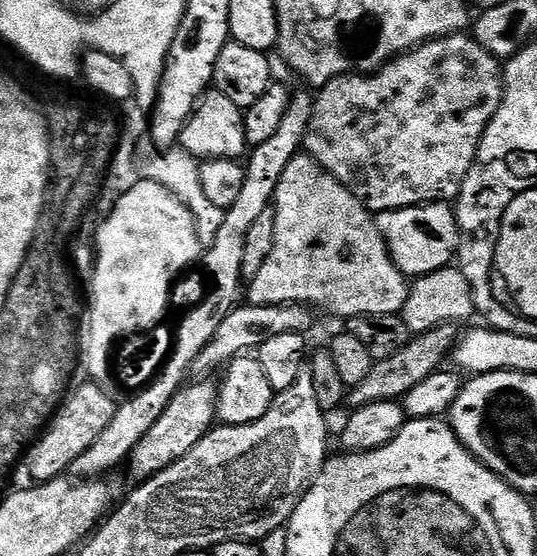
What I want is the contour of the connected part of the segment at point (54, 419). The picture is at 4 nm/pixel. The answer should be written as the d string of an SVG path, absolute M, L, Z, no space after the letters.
M95 382L83 383L76 389L73 387L63 397L62 403L49 419L44 431L22 457L22 468L24 464L29 478L32 479L29 481L33 485L61 479L71 469L72 464L78 462L78 458L82 458L82 454L86 454L86 450L90 450L94 442L98 442L102 430L106 430L106 426L110 426L114 418L117 401L112 401L104 393L105 389L101 385Z

